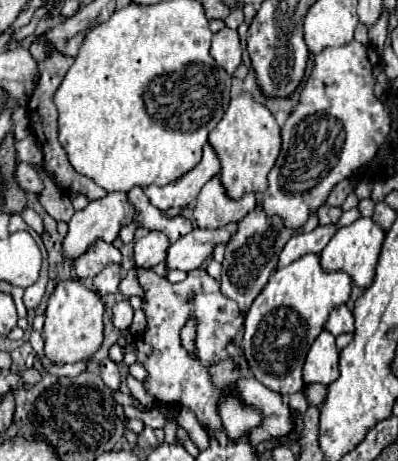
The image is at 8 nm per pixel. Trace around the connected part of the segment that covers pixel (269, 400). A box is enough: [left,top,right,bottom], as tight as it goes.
[232,377,294,443]

